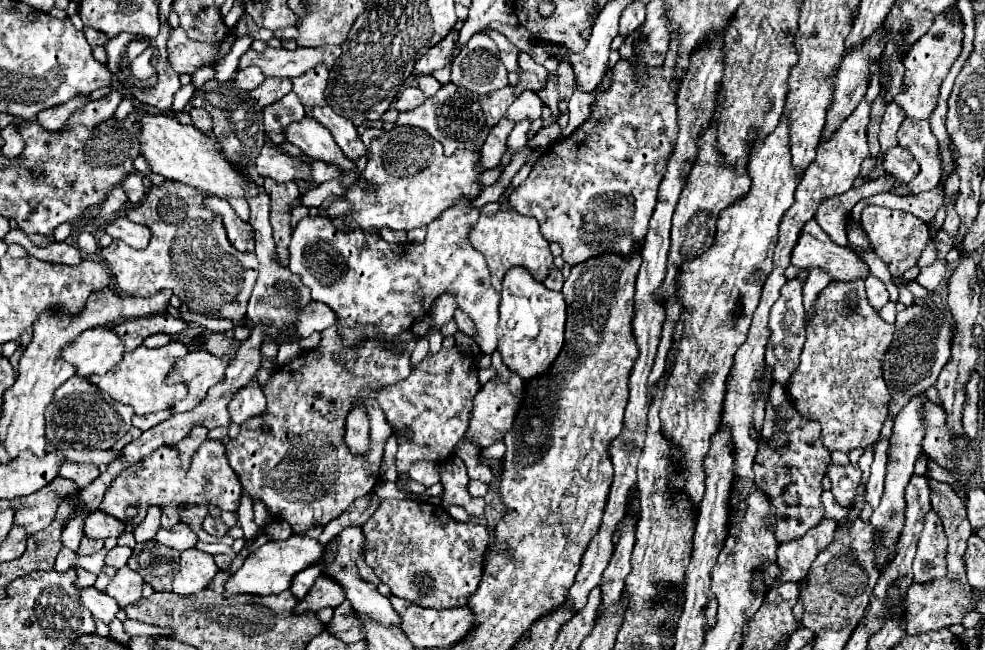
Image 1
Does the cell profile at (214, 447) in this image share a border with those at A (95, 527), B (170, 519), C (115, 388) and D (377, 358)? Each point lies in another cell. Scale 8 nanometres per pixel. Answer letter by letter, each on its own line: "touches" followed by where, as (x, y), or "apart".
A: touches (111, 515)
B: touches (170, 502)
C: apart
D: touches (232, 468)

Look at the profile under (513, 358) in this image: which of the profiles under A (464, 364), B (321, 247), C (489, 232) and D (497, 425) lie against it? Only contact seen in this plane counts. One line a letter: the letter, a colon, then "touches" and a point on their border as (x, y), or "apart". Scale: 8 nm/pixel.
A: apart
B: touches (498, 321)
C: touches (521, 267)
D: touches (519, 376)

